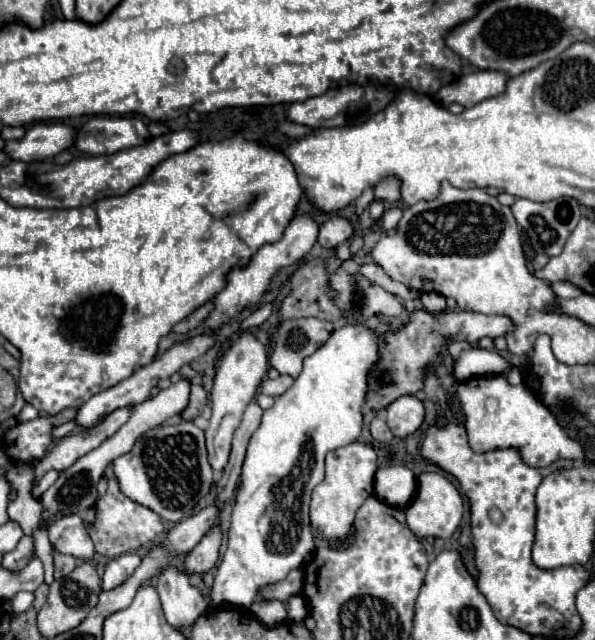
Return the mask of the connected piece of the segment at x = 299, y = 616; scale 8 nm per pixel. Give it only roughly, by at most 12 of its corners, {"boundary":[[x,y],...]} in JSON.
{"boundary":[[301,594],[289,598],[289,620],[301,622],[309,612]]}

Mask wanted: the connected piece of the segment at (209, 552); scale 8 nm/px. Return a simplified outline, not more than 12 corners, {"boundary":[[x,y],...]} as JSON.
{"boundary":[[221,526],[185,556],[185,574],[205,574],[219,560]]}

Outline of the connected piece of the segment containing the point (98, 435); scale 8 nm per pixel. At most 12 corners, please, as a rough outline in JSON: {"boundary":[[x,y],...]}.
{"boundary":[[119,408],[89,430],[61,438],[35,462],[35,482],[49,470],[67,470],[129,420]]}

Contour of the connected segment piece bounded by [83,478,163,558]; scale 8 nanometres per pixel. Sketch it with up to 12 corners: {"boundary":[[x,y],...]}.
{"boundary":[[115,478],[83,516],[97,554],[115,558],[163,532]]}

